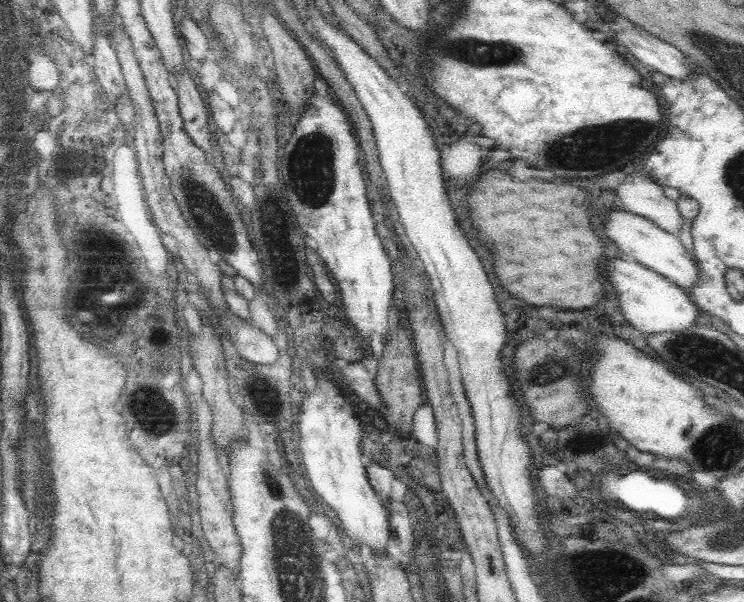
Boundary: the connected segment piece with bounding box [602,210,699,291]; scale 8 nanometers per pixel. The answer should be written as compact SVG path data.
M619 210L607 212L602 230L603 234L621 250L623 258L635 260L675 286L687 291L699 281L697 265L693 262L691 254L681 245L678 235L665 232L641 216Z

